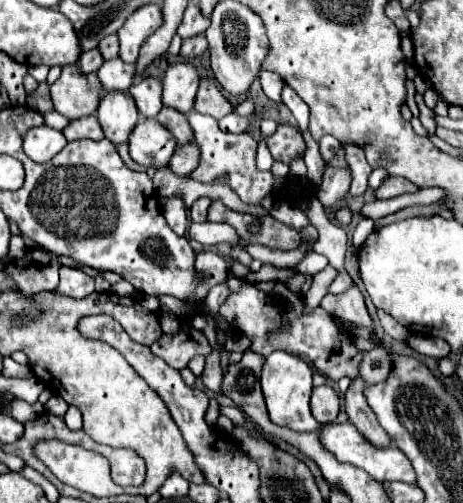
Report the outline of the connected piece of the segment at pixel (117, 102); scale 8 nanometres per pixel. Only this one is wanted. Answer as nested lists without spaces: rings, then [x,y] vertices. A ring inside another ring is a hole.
[[[106,90],[96,116],[100,120],[100,126],[104,128],[106,138],[114,144],[120,144],[128,140],[130,130],[136,126],[138,108],[134,106],[132,94],[120,90]]]

